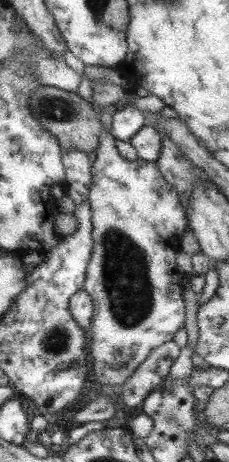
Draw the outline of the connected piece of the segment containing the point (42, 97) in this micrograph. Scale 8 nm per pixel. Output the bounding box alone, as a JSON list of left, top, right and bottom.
[28,86,103,154]

